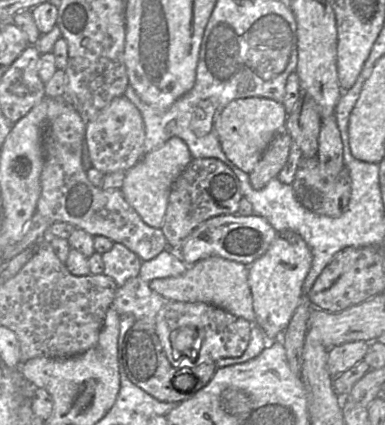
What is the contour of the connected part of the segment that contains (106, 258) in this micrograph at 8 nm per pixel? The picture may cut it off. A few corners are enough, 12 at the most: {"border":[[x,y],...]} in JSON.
{"border":[[115,242],[101,256],[103,274],[118,287],[139,276],[142,261]]}

